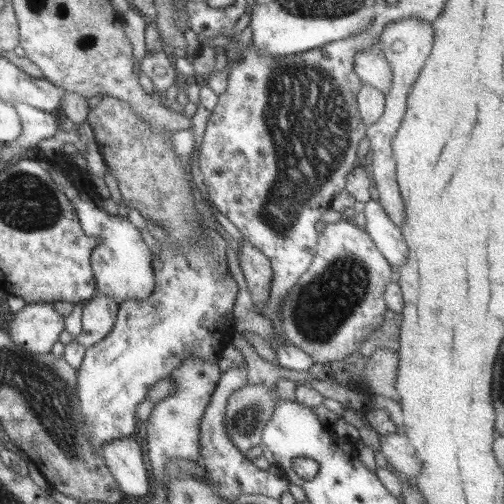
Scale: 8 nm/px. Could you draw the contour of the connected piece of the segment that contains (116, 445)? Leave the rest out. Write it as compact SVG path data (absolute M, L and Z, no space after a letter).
M117 438L99 448L99 456L105 460L111 478L117 482L119 492L133 500L143 498L149 492L149 476L143 466L141 446L131 438Z

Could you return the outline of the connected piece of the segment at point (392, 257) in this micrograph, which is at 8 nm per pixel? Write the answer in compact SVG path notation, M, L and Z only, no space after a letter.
M377 200L365 202L363 208L365 214L365 230L371 236L377 250L389 260L393 266L401 266L407 262L409 248L401 236L399 226L393 224L393 220L383 212L381 204Z

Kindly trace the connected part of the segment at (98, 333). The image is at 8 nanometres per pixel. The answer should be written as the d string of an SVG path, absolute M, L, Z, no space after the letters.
M93 296L91 300L83 302L81 330L75 334L75 344L81 344L87 350L101 342L115 326L117 310L119 304L111 302L107 296Z

